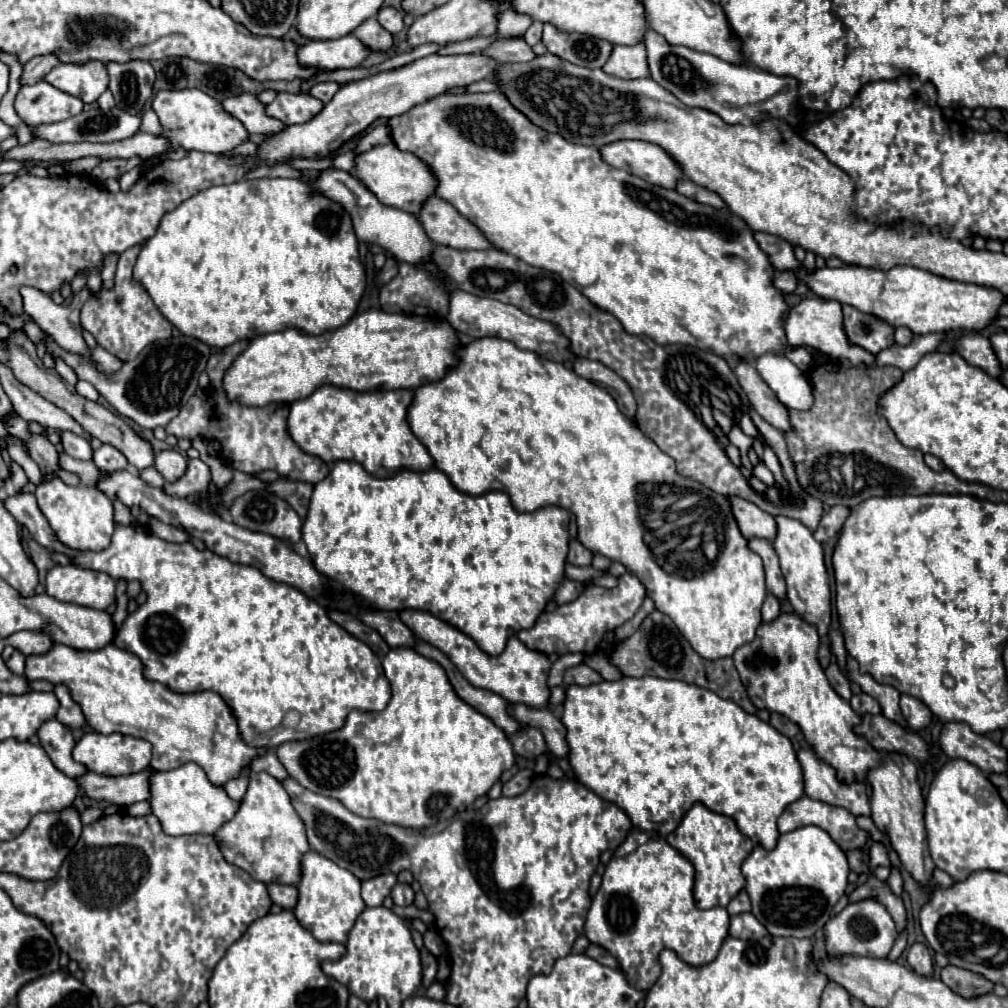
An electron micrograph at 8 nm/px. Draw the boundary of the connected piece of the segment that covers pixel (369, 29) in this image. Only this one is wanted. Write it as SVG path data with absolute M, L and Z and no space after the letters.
M369 18L353 32L369 52L387 52L393 46L393 36L379 26L375 18Z

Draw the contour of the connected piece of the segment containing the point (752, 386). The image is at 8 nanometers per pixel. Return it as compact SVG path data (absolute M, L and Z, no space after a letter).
M741 360L733 364L733 370L759 416L781 432L793 432L793 426L789 422L789 410L775 398L775 392L765 384L755 366L747 360Z

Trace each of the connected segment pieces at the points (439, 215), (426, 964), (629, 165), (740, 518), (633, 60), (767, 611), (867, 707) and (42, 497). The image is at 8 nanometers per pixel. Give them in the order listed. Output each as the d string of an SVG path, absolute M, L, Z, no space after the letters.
M433 196L419 212L423 228L433 242L451 246L457 250L485 250L493 244L483 232L465 216L461 216L449 202Z
M425 946L421 948L421 964L423 964L423 986L421 986L421 990L425 990L435 980L435 974L437 974L437 958Z
M617 140L599 148L601 158L621 170L631 170L639 178L657 184L675 188L675 182L683 176L679 166L659 150L659 146L643 140Z
M731 498L733 514L745 538L765 538L773 540L777 536L777 522L767 512L759 510L755 504L743 498Z
M641 42L635 46L613 46L603 70L615 78L647 78L649 66L645 46Z
M769 594L765 598L765 604L763 604L763 610L761 610L761 616L763 616L763 622L773 622L777 616L781 614L781 606L779 606L779 600Z
M867 694L853 695L850 699L851 707L860 715L864 714L881 714L881 706L875 698L867 696Z
M53 478L51 482L37 484L35 496L41 512L49 520L55 538L65 548L79 550L79 552L99 552L109 546L115 528L113 502L97 486L83 486L83 484L67 486L63 480Z

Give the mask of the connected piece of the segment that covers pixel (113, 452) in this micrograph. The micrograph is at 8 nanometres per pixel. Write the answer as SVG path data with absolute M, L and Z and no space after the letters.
M103 444L101 448L95 450L93 454L93 462L103 470L103 472L117 472L117 470L125 470L129 468L127 458L113 446Z

